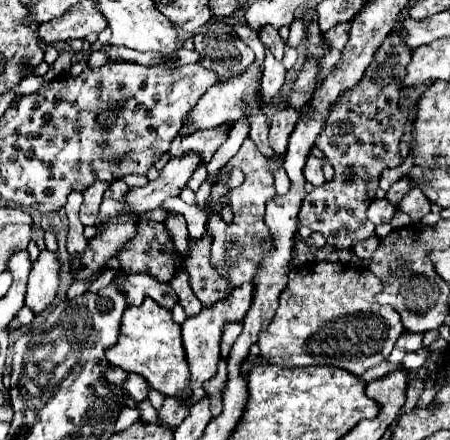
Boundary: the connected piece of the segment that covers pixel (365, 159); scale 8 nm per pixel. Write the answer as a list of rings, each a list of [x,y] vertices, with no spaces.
[[[389,34],[379,46],[363,80],[355,88],[347,90],[345,96],[341,96],[341,102],[333,106],[333,112],[315,142],[315,146],[331,162],[335,178],[306,194],[299,222],[315,232],[321,232],[327,238],[327,244],[337,250],[351,248],[355,240],[373,236],[375,226],[369,222],[365,210],[375,198],[381,172],[401,164],[399,142],[405,134],[403,126],[407,122],[407,114],[399,108],[399,82],[405,76],[409,58],[411,50],[401,44],[401,36]]]

